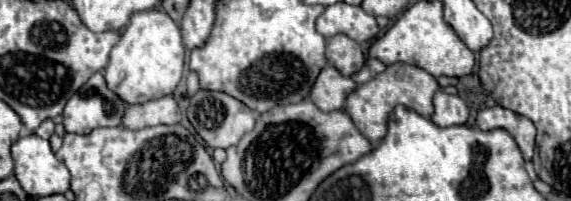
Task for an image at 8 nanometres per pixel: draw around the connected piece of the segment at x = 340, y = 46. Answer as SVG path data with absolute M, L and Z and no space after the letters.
M335 35L335 37L327 39L325 57L329 63L333 63L333 67L341 75L347 75L347 77L351 77L355 71L359 71L365 63L359 43L355 43L347 35Z

